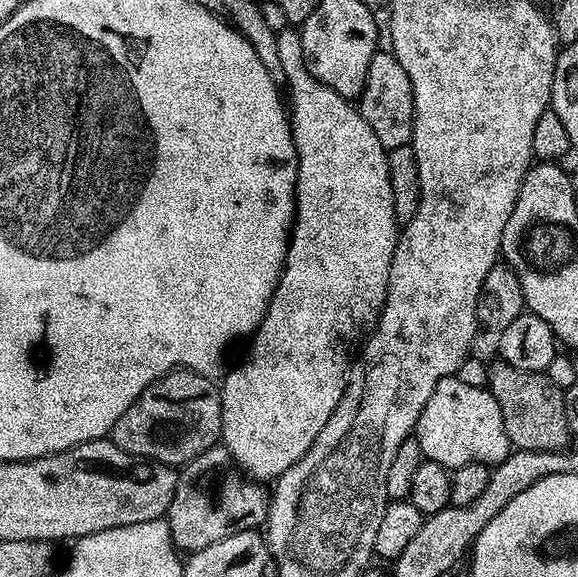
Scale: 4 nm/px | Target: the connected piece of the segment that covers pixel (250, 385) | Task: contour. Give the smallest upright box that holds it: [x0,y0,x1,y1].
[220,29,398,481]

